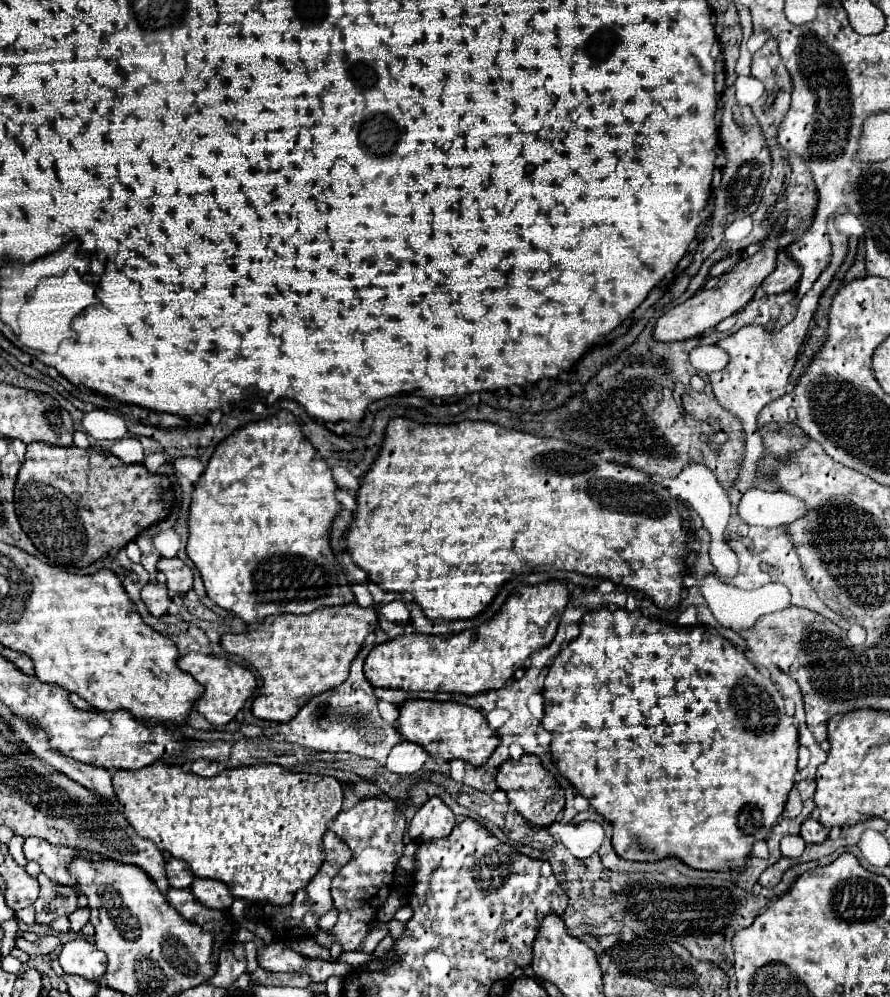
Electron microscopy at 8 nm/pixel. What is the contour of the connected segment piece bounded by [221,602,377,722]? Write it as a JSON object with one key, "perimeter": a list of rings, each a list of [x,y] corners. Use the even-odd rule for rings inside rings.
{"perimeter":[[[351,602],[351,604],[343,604],[343,606],[317,608],[315,612],[305,614],[305,616],[295,616],[295,614],[273,616],[273,618],[269,618],[269,624],[261,630],[243,632],[243,634],[223,634],[221,648],[225,652],[235,654],[235,656],[243,658],[245,662],[249,662],[259,672],[259,676],[263,680],[263,686],[251,706],[253,716],[261,718],[261,720],[287,722],[313,696],[339,686],[349,676],[351,660],[357,656],[357,652],[361,650],[361,646],[365,642],[365,636],[369,632],[373,632],[375,624],[377,624],[377,614],[375,614],[373,606],[361,608],[357,602]]]}

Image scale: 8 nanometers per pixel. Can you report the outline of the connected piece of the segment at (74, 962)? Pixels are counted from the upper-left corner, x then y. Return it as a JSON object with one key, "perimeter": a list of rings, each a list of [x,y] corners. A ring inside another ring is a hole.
{"perimeter":[[[77,938],[63,944],[59,964],[67,974],[77,974],[83,978],[101,978],[107,968],[107,958],[101,950],[97,950],[93,942]]]}

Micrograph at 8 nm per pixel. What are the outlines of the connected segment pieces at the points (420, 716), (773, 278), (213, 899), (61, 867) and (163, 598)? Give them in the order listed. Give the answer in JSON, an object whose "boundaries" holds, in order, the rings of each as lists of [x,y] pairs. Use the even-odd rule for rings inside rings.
{"boundaries":[[[[407,700],[399,708],[397,730],[409,742],[423,746],[431,756],[439,752],[443,760],[461,758],[475,766],[481,766],[491,756],[491,750],[499,744],[497,732],[489,730],[485,716],[459,702],[437,702],[437,700]]],[[[787,262],[783,266],[777,266],[761,284],[761,290],[765,294],[783,294],[795,288],[797,280],[801,278],[801,268],[797,268],[795,262]]],[[[195,878],[193,886],[191,886],[191,892],[195,892],[195,898],[207,908],[229,910],[231,904],[233,904],[233,894],[231,894],[229,886],[225,886],[223,882]]],[[[27,838],[23,852],[25,852],[25,858],[37,862],[41,866],[41,872],[47,874],[51,880],[55,880],[59,884],[73,884],[75,886],[75,880],[67,872],[71,858],[77,854],[73,848],[55,846],[55,844],[41,840],[41,838]]],[[[149,582],[143,590],[141,590],[141,600],[145,602],[147,610],[153,616],[163,616],[167,612],[169,606],[169,594],[167,594],[167,586],[159,584],[159,582]]]]}

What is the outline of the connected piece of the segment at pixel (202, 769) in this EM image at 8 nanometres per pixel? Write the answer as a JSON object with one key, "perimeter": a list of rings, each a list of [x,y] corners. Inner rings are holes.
{"perimeter":[[[199,758],[191,764],[191,772],[199,774],[199,776],[215,776],[219,772],[219,762],[215,760],[207,760],[207,758]]]}

